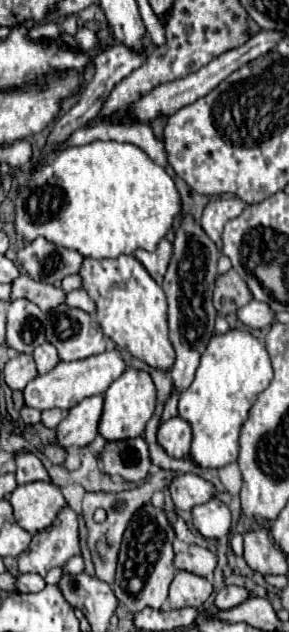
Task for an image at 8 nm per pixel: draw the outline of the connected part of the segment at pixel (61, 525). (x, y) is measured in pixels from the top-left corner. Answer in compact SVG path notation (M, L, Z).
M64 506L56 516L56 522L42 534L44 538L34 534L30 548L18 556L20 572L46 576L52 568L60 568L68 558L80 554L78 514L70 506Z

